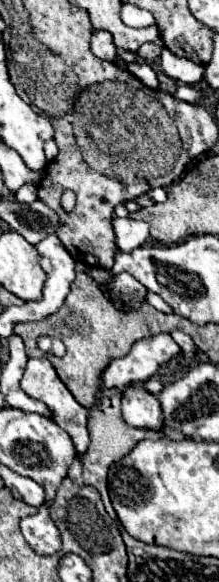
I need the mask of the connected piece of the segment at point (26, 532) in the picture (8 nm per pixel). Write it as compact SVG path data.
M49 505L39 507L35 517L21 519L21 533L39 555L53 555L61 549L61 535L49 517Z

